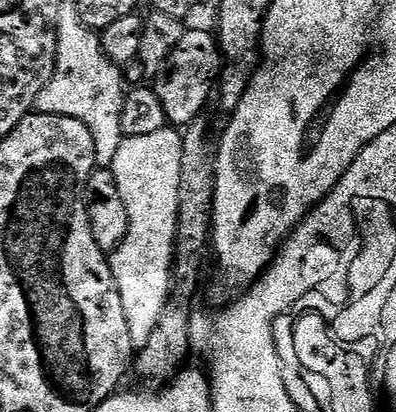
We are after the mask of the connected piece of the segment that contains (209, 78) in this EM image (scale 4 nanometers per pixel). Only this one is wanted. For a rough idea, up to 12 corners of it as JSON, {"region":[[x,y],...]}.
{"region":[[191,27],[152,81],[171,125],[189,126],[215,95],[213,31]]}

